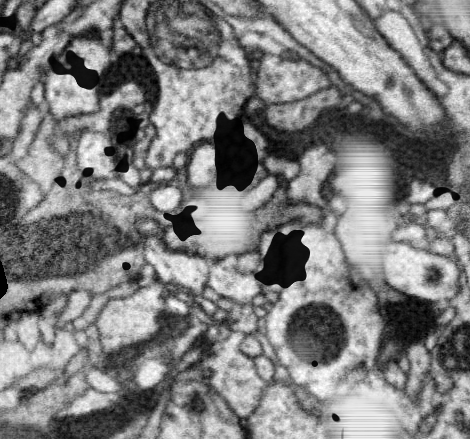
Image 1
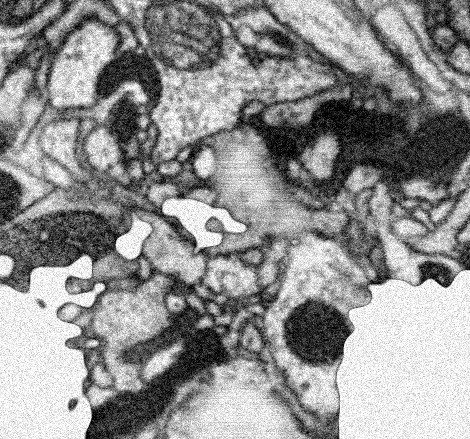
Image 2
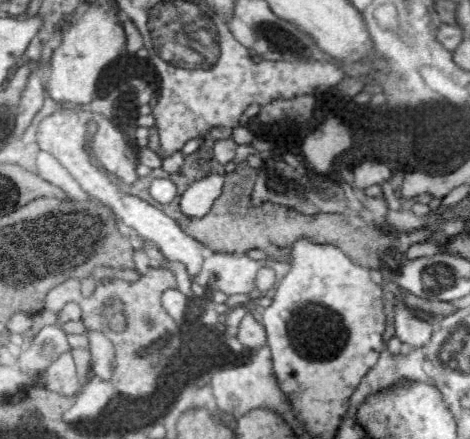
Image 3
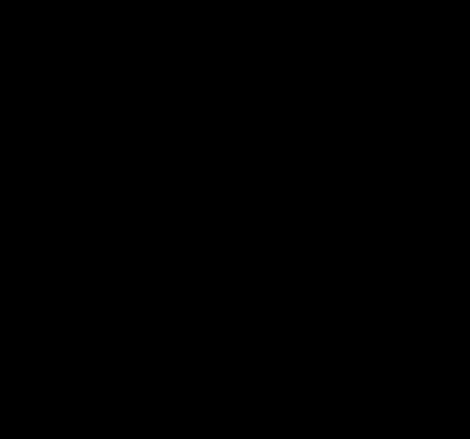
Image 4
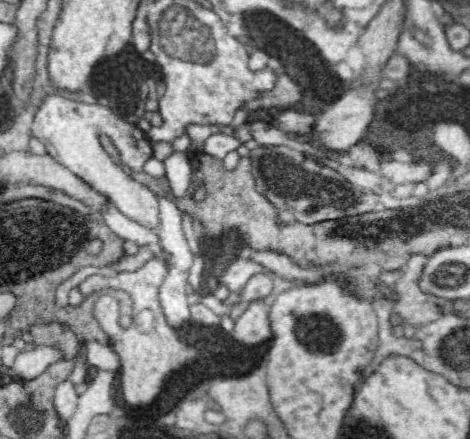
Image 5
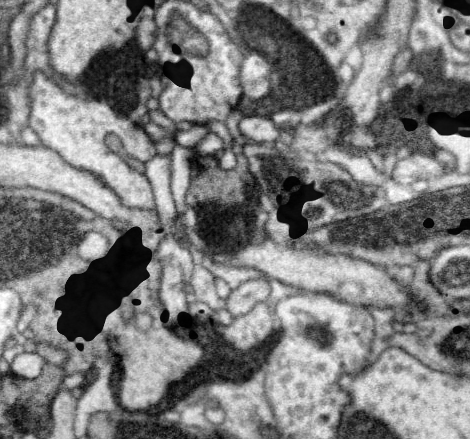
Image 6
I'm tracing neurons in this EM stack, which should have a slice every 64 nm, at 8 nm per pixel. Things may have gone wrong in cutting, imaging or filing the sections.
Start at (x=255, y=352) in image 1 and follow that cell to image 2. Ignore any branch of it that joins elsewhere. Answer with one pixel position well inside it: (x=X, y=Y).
(x=251, y=339)

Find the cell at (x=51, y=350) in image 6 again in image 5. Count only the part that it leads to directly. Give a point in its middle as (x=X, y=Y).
(x=44, y=332)

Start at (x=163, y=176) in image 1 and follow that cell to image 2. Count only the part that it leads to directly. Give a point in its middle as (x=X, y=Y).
(x=169, y=170)

